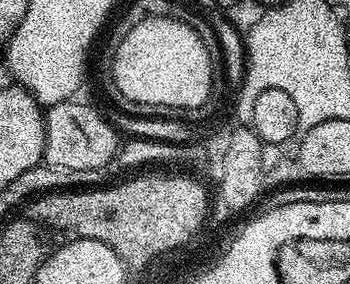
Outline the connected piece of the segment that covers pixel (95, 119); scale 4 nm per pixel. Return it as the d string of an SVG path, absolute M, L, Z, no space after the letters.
M69 99L57 105L47 106L44 115L44 159L43 164L50 167L66 167L70 171L90 171L108 169L117 160L117 152L122 144L116 138L116 129L96 109L83 105L80 99Z

